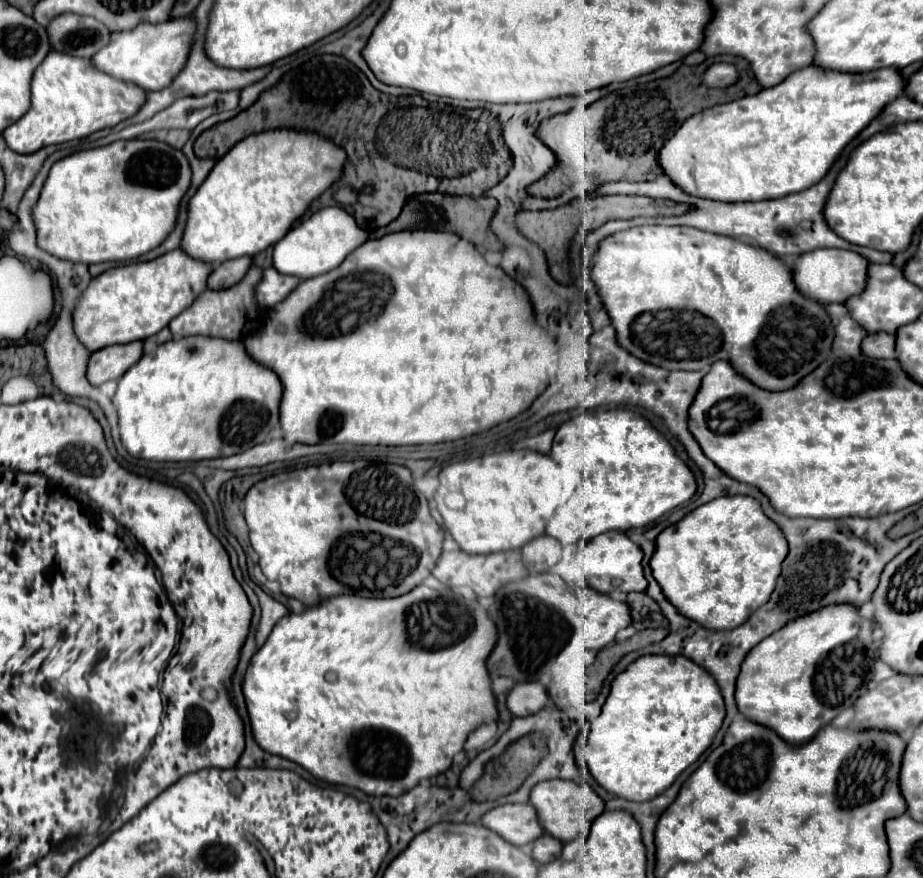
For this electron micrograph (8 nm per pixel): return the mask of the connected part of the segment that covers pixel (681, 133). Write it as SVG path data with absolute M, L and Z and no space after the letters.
M806 66L784 82L760 90L754 96L706 108L692 118L660 150L664 174L682 192L716 202L762 202L802 192L824 178L842 148L880 114L882 106L900 96L904 80L896 68L874 70L868 74L840 74Z

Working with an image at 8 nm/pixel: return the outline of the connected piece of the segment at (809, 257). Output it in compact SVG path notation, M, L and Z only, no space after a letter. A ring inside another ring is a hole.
M820 248L820 250L812 250L812 252L806 252L806 254L800 254L794 260L792 278L794 278L796 288L800 290L800 294L804 294L806 298L810 296L812 300L816 300L820 304L844 302L852 294L858 294L860 290L864 290L866 266L868 266L868 262L856 252Z

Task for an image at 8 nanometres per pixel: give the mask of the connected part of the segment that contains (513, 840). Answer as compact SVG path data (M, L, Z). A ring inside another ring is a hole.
M528 804L496 806L480 818L480 824L514 846L526 846L544 834L534 808Z

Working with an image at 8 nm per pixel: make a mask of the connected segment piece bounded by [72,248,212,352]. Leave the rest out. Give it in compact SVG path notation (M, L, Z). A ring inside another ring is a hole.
M180 248L150 262L106 270L104 274L92 278L88 288L76 300L72 312L74 332L90 352L112 344L146 340L168 326L176 314L186 310L194 298L206 290L204 284L210 270L212 268L206 262L188 258Z

